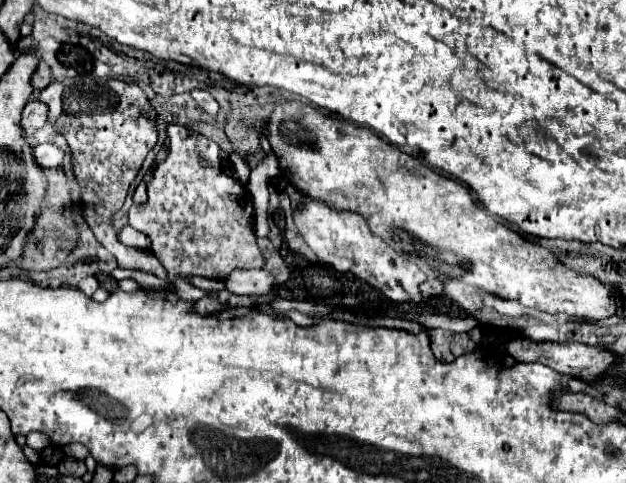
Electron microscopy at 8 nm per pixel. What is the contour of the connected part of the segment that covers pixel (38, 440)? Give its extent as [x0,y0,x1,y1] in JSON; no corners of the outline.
[27,433,49,451]

